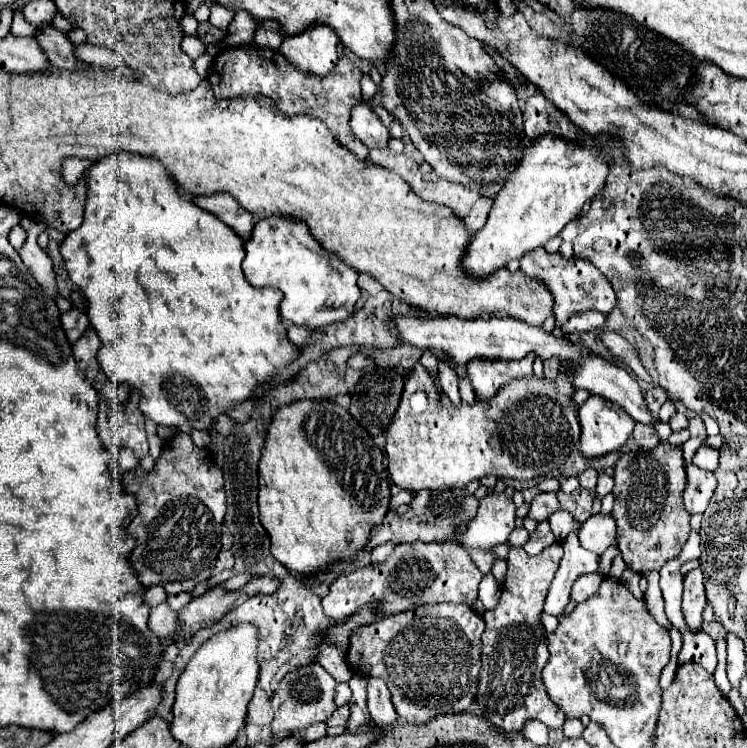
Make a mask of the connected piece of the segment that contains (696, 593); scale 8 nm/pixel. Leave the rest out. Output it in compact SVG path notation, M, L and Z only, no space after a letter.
M695 568L685 576L685 592L683 592L683 614L685 614L687 628L691 632L701 630L701 624L703 624L701 612L703 612L705 604L707 604L707 600L705 600L703 572L701 572L701 568Z

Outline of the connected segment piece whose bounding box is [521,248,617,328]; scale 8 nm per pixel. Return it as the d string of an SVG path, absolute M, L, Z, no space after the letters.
M537 248L521 258L521 270L529 272L529 276L539 276L551 288L551 294L555 296L555 326L557 328L563 328L563 324L579 312L597 310L597 312L609 314L617 302L609 280L589 260L581 260L581 258L563 260L559 252L549 254L545 252L545 248Z

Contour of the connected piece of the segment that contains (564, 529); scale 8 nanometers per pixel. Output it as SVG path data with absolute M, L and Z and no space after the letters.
M555 510L547 522L557 540L563 540L567 536L567 532L571 532L571 528L575 528L575 518L565 510Z

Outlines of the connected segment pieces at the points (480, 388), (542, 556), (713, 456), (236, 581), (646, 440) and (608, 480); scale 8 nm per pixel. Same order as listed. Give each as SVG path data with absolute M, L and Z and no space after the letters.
M533 358L531 360L471 360L467 364L467 374L475 388L479 400L487 400L495 396L495 392L511 382L513 378L523 378L533 374Z
M561 544L547 546L537 556L525 554L523 548L513 548L507 556L507 576L503 582L501 600L495 610L487 610L483 614L487 628L481 636L483 666L479 672L475 700L483 712L483 718L491 720L505 732L523 730L529 720L539 720L553 730L563 728L565 724L565 712L551 704L541 680L541 670L549 658L547 632L541 624L541 612L561 556Z
M701 446L697 450L697 454L693 456L693 464L699 466L699 468L703 468L703 470L715 472L715 468L719 468L719 452L715 448Z
M247 572L239 573L220 585L227 591L236 591L239 588L242 588L251 578L252 575Z
M635 424L633 438L641 448L653 448L655 444L659 444L659 436L655 436L655 432L647 428L647 424Z
M599 472L599 482L597 482L597 488L595 488L595 492L597 492L597 500L603 500L611 490L613 490L613 478L611 476L607 476L605 472Z

